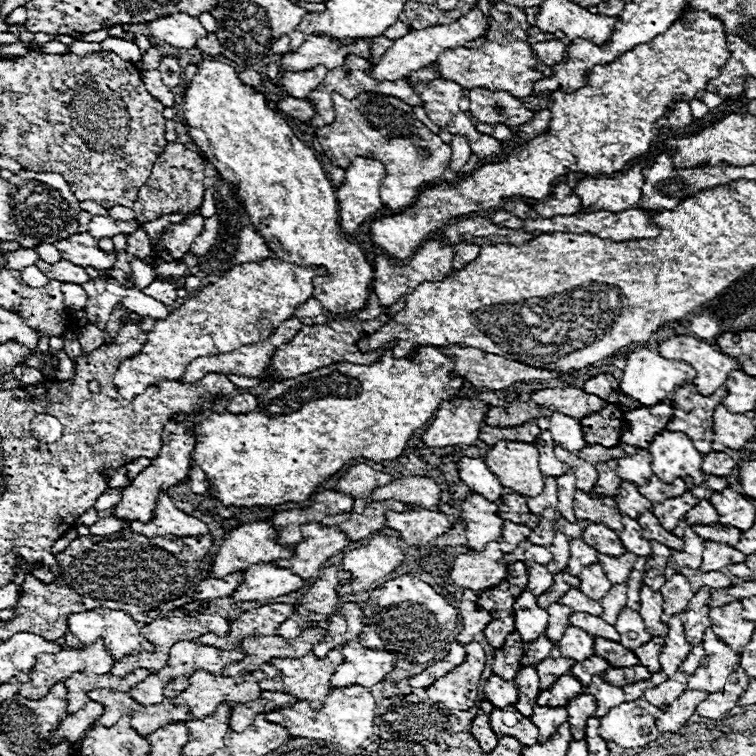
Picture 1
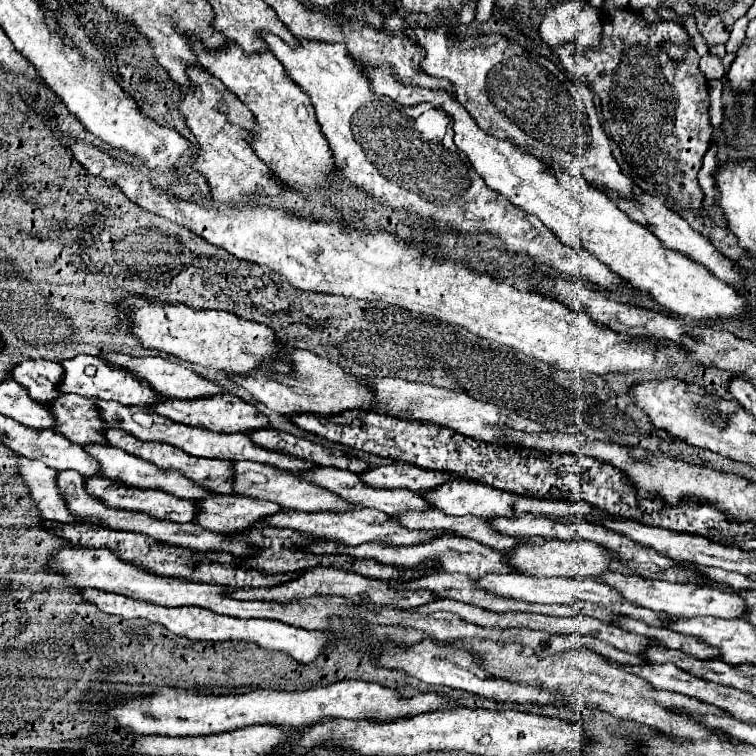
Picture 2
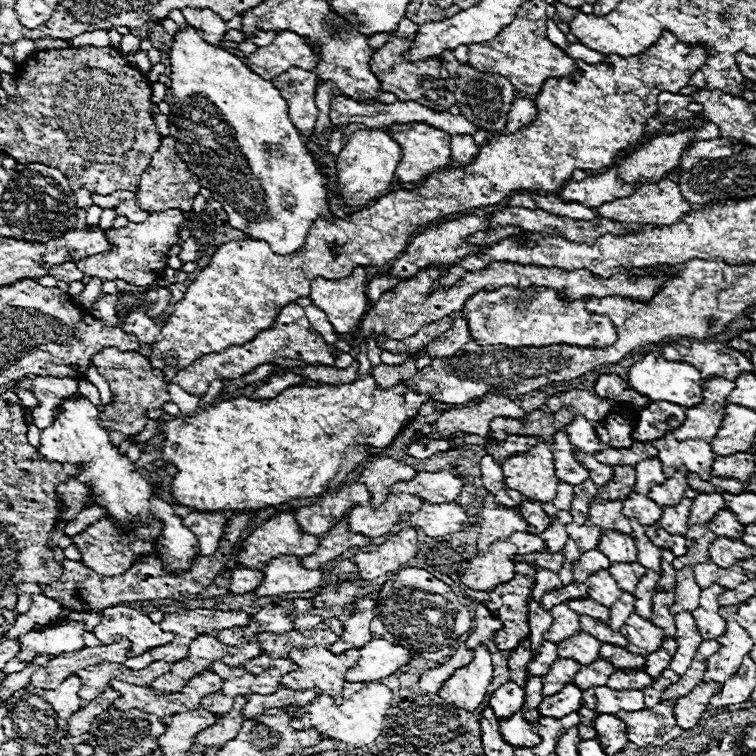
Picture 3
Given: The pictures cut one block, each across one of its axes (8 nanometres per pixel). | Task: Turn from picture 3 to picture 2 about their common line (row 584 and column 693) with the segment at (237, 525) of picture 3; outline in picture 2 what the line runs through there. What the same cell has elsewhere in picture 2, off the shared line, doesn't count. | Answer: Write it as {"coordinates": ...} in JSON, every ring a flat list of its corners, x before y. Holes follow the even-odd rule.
{"coordinates":[[620,8,602,14,600,48,566,42,562,46,552,46,552,52,560,58,562,66,572,76,588,82,590,88,600,98,602,118,608,126,610,138,622,150,622,156,630,166,630,178,634,180,636,188,646,190,650,194,658,194,658,198,662,198,674,210,678,210,678,206,700,208,704,192,698,184,698,170,702,166,702,156,710,148,714,128,708,116,708,106,710,106,708,80,698,70,700,56,696,54,686,30,674,22,648,24,632,8],[666,42,686,46,688,50,684,54,684,60,672,60,662,50,662,44]]}

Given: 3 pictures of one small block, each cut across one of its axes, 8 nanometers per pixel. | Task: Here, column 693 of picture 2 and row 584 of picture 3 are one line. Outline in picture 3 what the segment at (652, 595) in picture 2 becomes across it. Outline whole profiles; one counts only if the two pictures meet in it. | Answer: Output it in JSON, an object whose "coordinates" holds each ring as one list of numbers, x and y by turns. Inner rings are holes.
{"coordinates":[[606,570,594,572,584,584,588,586,588,596,590,596,592,600,598,600,598,604,606,604,606,606,614,604,614,600,618,600,618,596,620,596,620,592,622,592,622,590,618,588,616,580,614,580,614,578,610,576,610,572,606,572]]}

